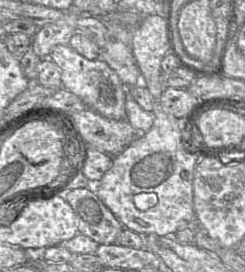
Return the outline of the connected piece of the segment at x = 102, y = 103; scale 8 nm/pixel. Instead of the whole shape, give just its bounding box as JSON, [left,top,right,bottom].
[49,44,126,119]

